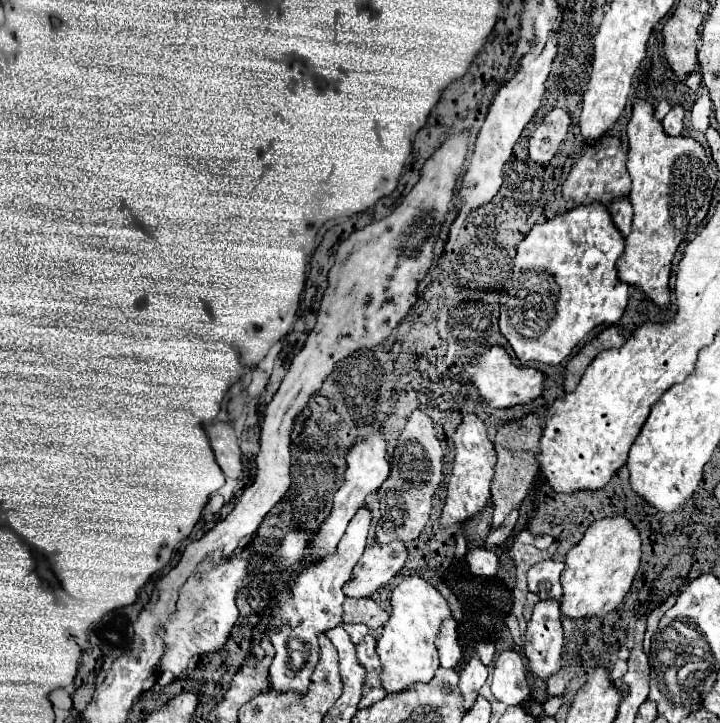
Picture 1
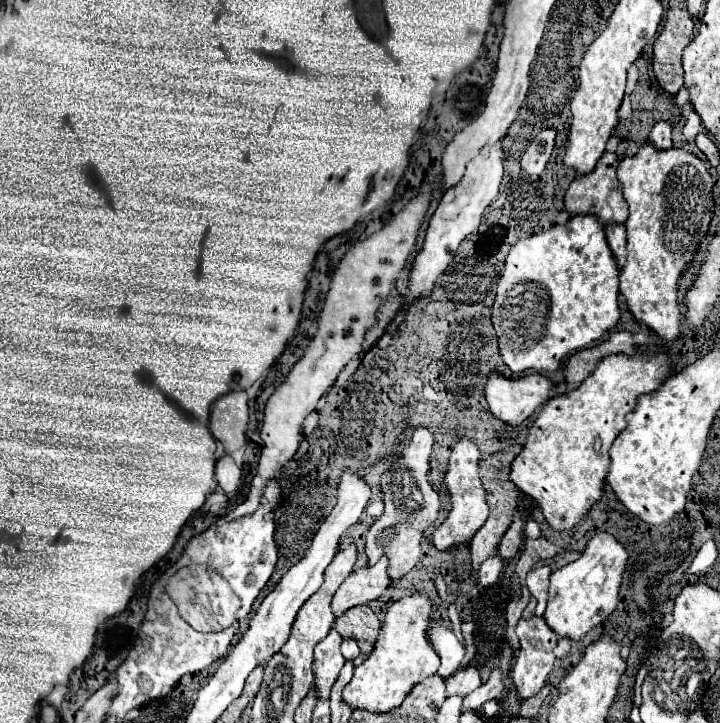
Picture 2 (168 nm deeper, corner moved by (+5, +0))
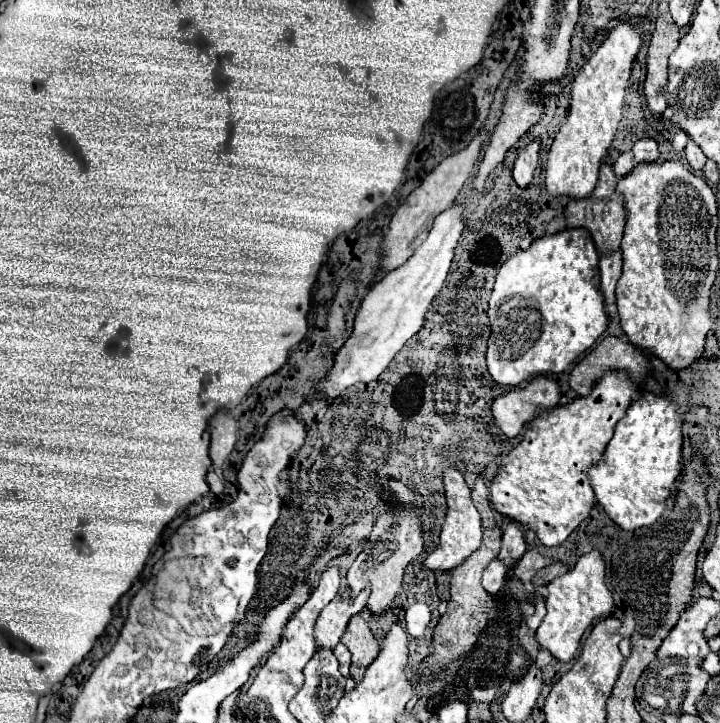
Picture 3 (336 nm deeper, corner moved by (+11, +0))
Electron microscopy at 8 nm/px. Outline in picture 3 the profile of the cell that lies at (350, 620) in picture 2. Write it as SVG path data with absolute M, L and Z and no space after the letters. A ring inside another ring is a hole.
M356 615L352 619L352 623L348 623L348 631L344 633L342 643L350 649L352 653L352 665L350 665L350 677L354 679L354 683L358 685L364 679L364 673L368 669L368 665L376 659L376 655L380 653L378 641L374 639L368 621L360 615Z

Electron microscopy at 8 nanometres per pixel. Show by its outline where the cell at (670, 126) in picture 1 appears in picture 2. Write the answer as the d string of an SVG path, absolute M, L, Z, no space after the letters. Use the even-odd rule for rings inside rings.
M658 121L658 123L652 127L648 141L654 143L658 149L670 149L670 147L672 147L670 129L672 129L670 123L666 123L666 121Z

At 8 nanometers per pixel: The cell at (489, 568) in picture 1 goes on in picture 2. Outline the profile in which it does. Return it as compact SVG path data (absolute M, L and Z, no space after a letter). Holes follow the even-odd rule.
M492 555L492 557L488 557L480 567L478 567L478 571L476 571L476 575L478 575L478 583L482 585L482 587L490 587L490 585L494 585L496 581L498 581L498 577L504 571L504 561L498 555Z

